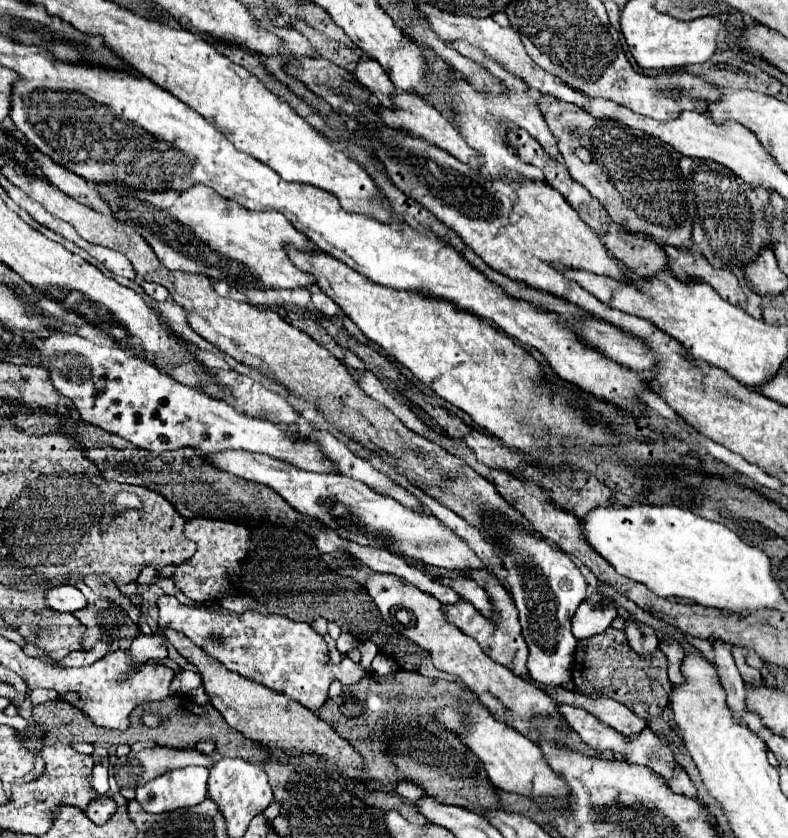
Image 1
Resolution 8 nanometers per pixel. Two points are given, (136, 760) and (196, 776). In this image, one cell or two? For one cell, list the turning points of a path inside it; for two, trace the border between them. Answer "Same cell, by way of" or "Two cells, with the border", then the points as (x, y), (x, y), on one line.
Two cells, with the border (135, 799), (136, 790), (142, 784), (156, 779), (159, 775), (164, 775), (167, 771), (193, 765), (208, 768)

